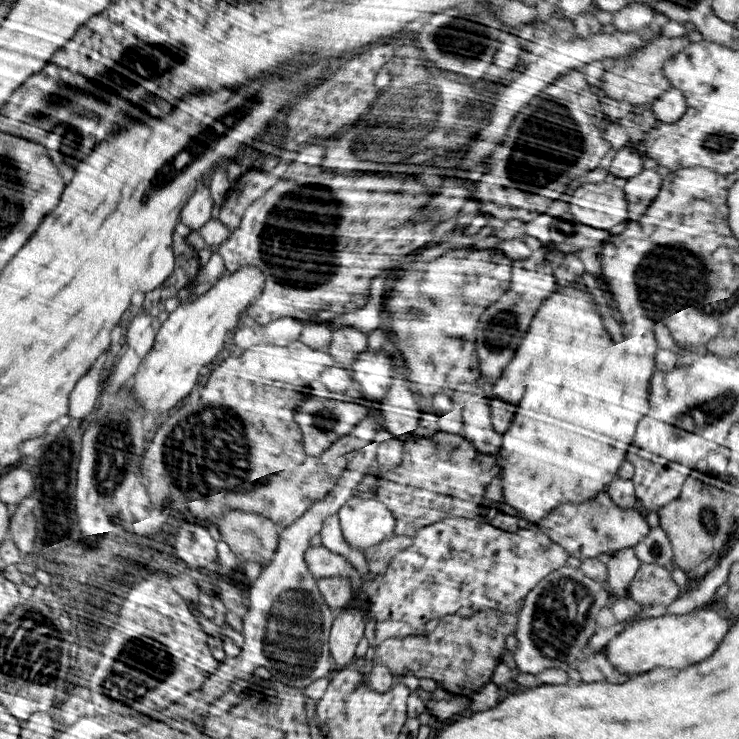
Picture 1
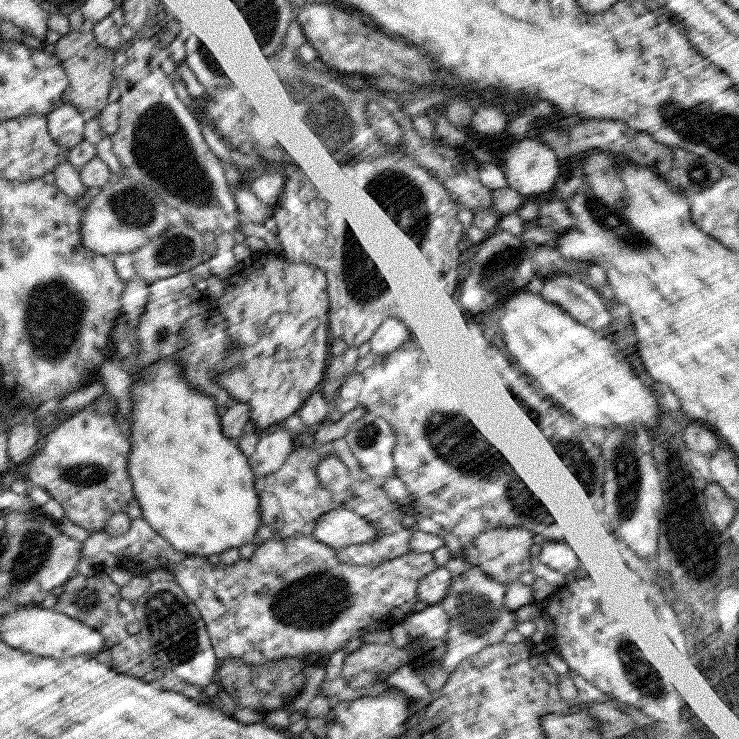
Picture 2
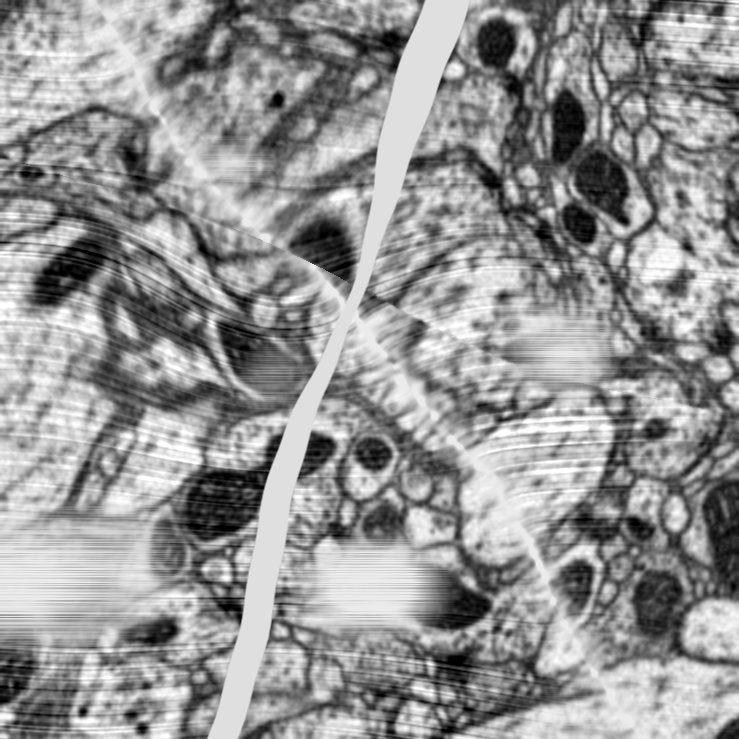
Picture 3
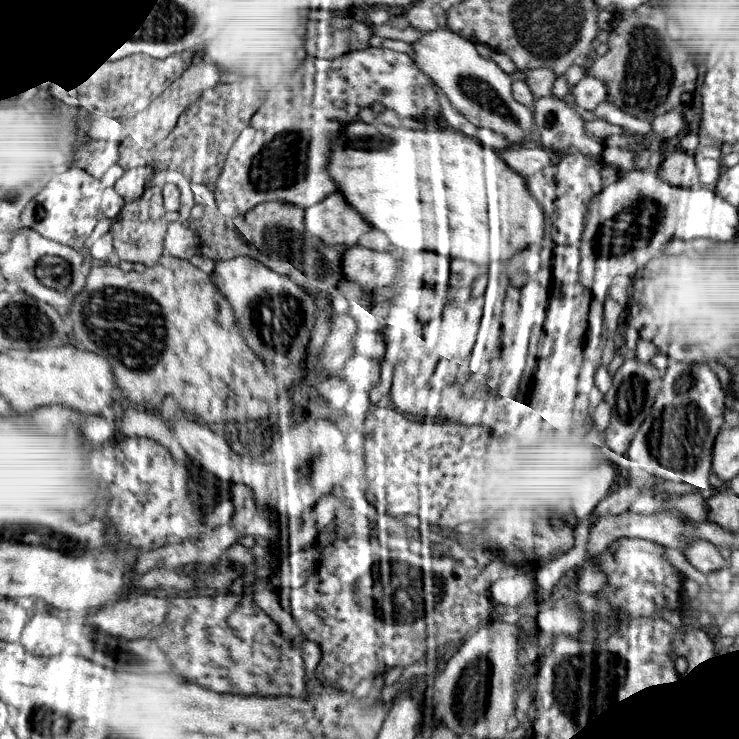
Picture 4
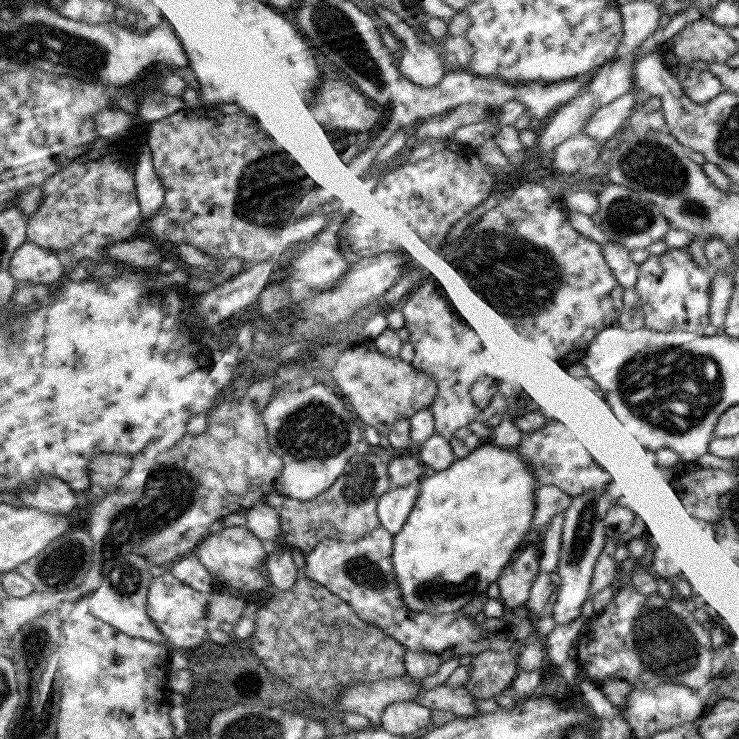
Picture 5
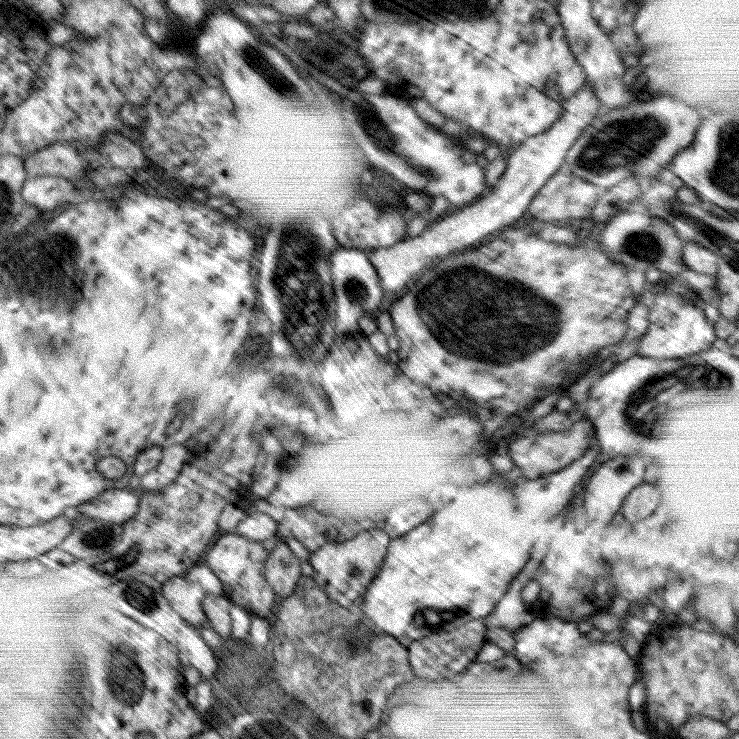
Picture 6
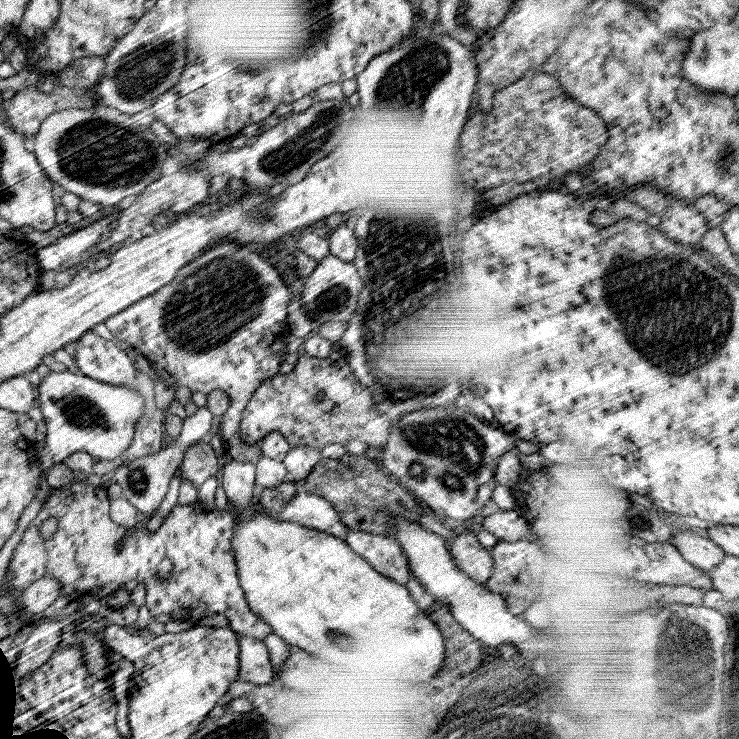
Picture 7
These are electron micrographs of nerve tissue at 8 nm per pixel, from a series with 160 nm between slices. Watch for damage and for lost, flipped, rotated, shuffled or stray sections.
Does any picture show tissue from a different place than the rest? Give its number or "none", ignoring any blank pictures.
none

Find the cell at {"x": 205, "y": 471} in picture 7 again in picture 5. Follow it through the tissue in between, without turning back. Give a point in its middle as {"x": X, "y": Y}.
{"x": 557, "y": 454}

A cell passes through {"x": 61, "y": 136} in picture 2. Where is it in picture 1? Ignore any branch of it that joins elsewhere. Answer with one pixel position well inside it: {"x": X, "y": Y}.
{"x": 669, "y": 107}

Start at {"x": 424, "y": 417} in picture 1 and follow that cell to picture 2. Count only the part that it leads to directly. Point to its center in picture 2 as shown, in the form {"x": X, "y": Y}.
{"x": 272, "y": 452}

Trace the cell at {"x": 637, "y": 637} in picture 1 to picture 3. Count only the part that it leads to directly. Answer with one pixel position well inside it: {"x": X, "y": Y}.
{"x": 711, "y": 628}

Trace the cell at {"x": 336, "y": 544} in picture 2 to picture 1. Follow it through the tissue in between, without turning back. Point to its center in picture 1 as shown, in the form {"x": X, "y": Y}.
{"x": 365, "y": 525}

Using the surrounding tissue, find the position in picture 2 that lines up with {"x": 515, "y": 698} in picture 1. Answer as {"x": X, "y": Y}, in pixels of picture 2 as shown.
{"x": 211, "y": 724}

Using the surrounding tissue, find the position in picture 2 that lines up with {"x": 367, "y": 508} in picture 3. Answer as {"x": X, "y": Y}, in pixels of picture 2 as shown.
{"x": 385, "y": 498}

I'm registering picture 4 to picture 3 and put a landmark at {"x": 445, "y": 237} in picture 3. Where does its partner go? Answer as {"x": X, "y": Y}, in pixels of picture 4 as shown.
{"x": 463, "y": 450}

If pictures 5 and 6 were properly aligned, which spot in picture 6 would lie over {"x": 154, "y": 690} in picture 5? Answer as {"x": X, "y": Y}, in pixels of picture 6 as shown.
{"x": 175, "y": 687}

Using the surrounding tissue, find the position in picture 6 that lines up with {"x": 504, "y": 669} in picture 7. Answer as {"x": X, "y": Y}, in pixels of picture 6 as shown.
{"x": 269, "y": 673}

